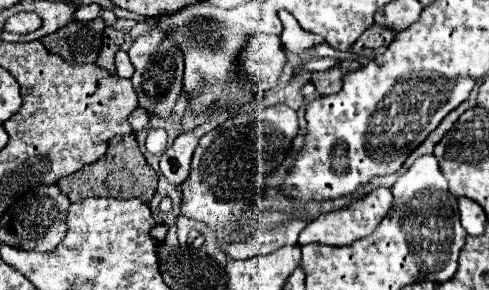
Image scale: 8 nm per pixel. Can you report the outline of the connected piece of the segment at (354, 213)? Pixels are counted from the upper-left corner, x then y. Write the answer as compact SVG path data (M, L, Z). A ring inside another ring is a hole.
M379 188L375 192L371 192L369 196L365 196L359 202L353 202L349 208L339 210L339 212L329 212L329 214L321 214L315 222L311 222L301 234L299 234L299 242L315 242L315 244L327 244L327 246L347 246L355 240L361 240L363 236L369 236L383 220L383 216L387 216L387 212L393 206L393 196L391 190L387 188Z

